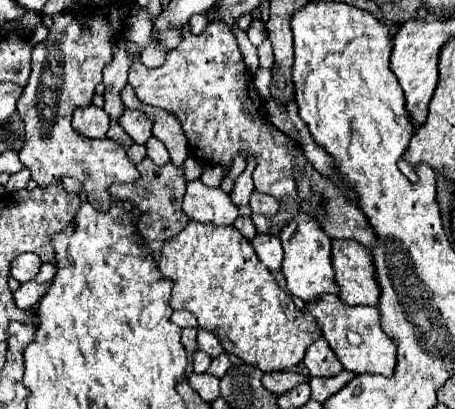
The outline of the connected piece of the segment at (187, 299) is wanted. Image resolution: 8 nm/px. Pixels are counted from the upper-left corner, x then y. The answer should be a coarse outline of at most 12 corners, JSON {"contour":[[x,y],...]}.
{"contour":[[233,225],[163,243],[173,309],[263,373],[321,337]]}

